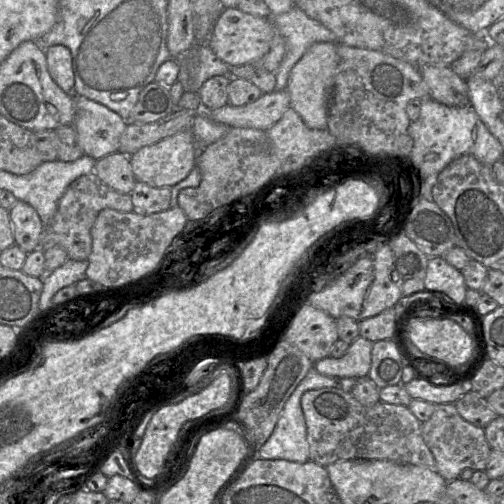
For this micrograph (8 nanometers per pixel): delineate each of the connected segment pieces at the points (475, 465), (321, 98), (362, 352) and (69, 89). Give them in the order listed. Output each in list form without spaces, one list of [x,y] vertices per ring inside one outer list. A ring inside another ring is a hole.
[[[454,403],[436,404],[432,416],[422,422],[421,432],[434,456],[435,470],[448,482],[459,478],[465,468],[485,470],[492,448],[486,440],[484,428],[462,418]]]
[[[320,42],[310,46],[290,72],[286,91],[291,108],[311,129],[327,129],[329,100],[338,64],[337,44]]]
[[[361,336],[356,338],[340,358],[326,357],[314,364],[322,375],[329,377],[361,378],[368,376],[371,367],[371,342]]]
[[[54,45],[45,50],[47,69],[54,82],[66,93],[73,94],[74,73],[70,50]]]

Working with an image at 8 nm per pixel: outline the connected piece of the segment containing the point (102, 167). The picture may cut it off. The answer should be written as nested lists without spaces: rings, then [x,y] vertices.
[[[121,152],[97,160],[94,172],[104,184],[124,194],[130,194],[137,182],[129,156]]]

